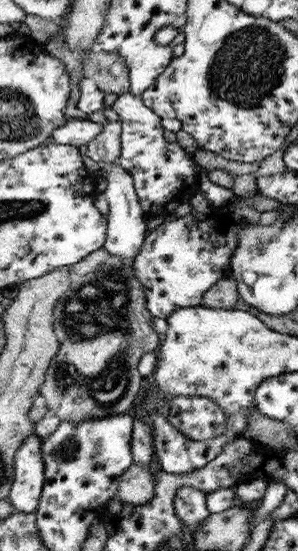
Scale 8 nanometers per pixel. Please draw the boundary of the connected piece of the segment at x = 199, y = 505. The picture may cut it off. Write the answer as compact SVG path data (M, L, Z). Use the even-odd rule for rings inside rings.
M181 486L175 499L176 515L184 521L192 533L211 514L207 510L206 494L191 486Z

